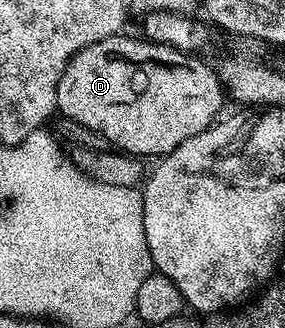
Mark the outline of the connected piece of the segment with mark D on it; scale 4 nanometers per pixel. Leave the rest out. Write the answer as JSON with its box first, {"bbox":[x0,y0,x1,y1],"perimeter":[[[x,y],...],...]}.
{"bbox":[57,34,224,156],"perimeter":[[[113,34],[111,38],[88,44],[88,48],[72,56],[68,68],[64,68],[64,76],[60,76],[57,113],[76,120],[76,124],[85,124],[87,128],[92,128],[92,132],[100,132],[111,147],[130,156],[170,154],[184,140],[204,132],[219,121],[224,99],[222,80],[213,65],[205,66],[200,60],[202,58],[193,53],[147,41],[142,36],[129,38],[128,34]]]}

